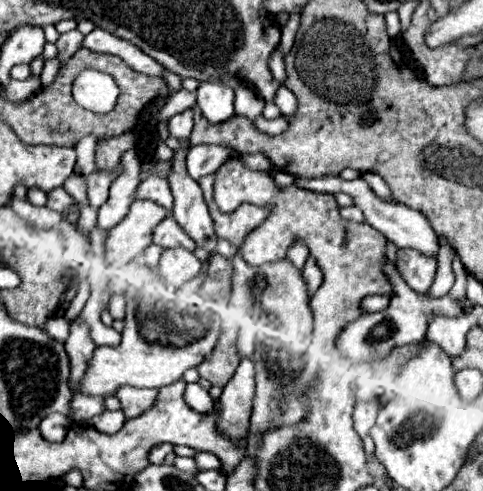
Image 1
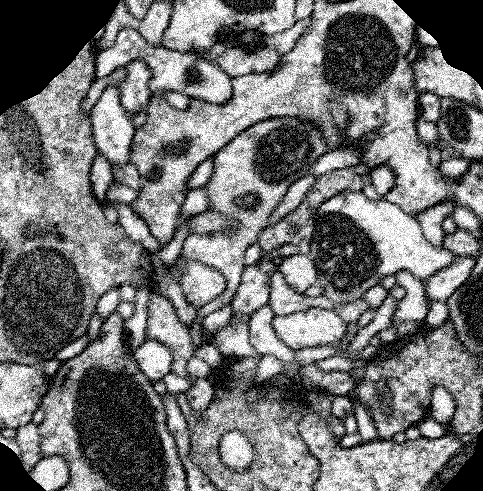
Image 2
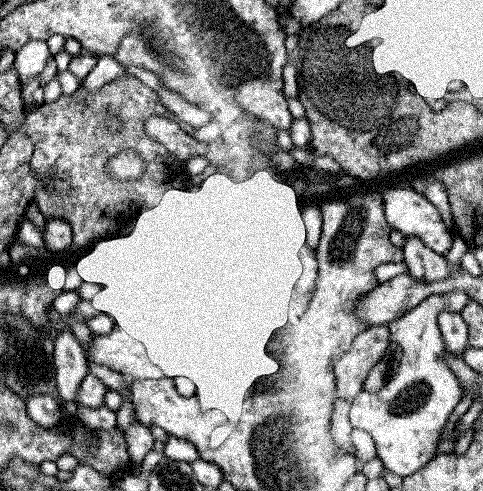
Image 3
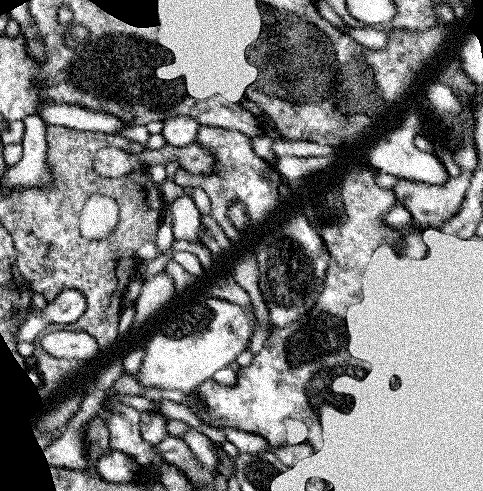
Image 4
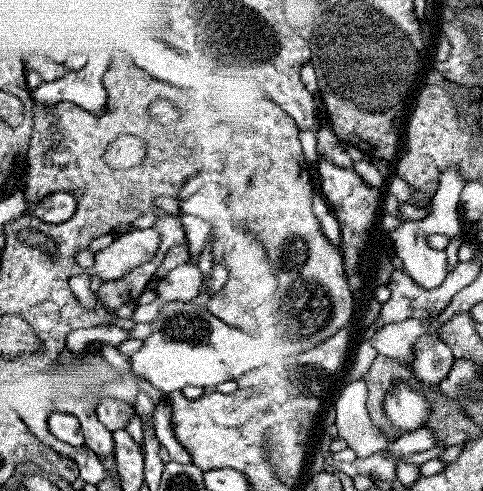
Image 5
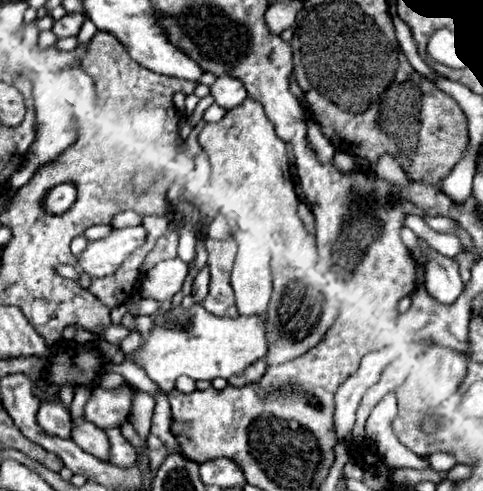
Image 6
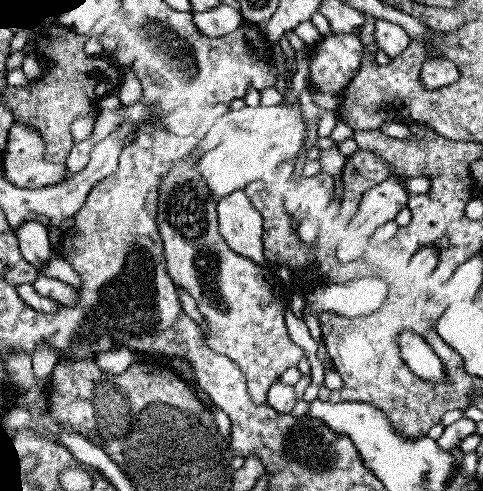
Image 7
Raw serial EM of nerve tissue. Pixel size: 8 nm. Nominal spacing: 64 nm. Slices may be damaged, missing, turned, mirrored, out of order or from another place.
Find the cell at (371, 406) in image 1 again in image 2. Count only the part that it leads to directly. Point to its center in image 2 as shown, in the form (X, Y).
(285, 41)

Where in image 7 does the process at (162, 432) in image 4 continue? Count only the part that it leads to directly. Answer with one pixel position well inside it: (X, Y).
(332, 60)

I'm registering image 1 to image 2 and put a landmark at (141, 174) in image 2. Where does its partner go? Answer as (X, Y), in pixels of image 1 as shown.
(355, 223)

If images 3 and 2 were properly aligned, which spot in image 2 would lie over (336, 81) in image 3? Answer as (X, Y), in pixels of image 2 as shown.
(49, 310)

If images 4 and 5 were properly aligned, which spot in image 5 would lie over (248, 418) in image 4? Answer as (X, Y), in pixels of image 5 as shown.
(194, 437)

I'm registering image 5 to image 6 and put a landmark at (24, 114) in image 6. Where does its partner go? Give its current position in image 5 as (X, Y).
(23, 119)

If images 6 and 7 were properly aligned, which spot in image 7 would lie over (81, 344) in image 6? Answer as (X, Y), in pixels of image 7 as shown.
(379, 116)

